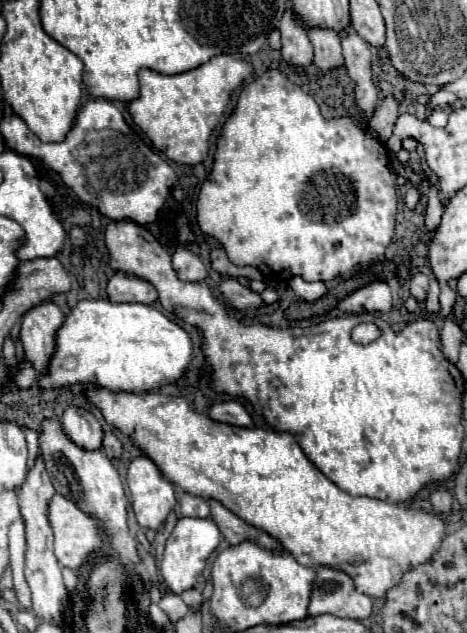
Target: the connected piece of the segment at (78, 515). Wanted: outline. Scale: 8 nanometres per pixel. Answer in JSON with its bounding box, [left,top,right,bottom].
[47,494,105,568]

